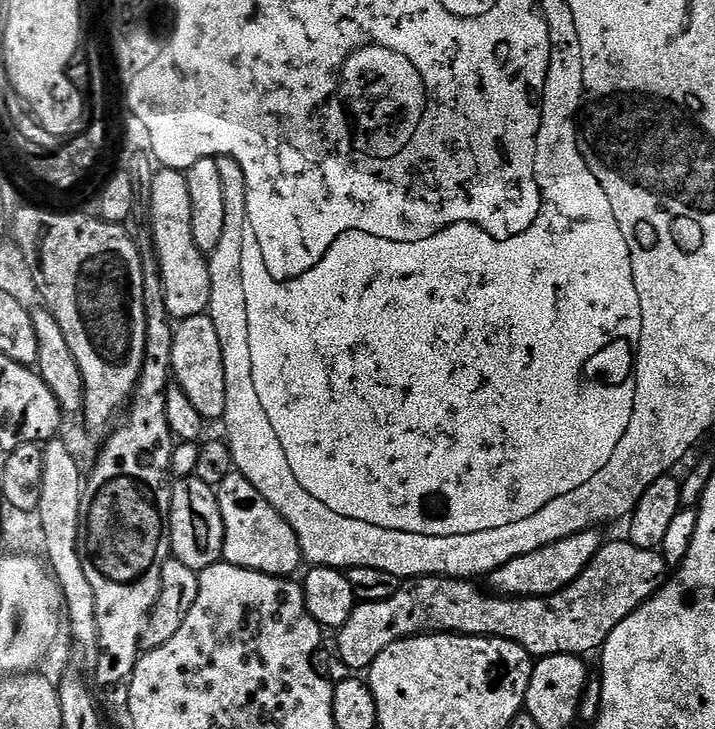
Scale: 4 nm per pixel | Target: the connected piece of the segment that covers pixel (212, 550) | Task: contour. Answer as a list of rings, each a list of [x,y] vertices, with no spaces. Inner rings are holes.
[[[193,474],[177,479],[171,489],[170,506],[166,509],[166,540],[169,545],[172,543],[174,559],[199,574],[204,568],[217,563],[224,554],[224,523],[216,488]]]

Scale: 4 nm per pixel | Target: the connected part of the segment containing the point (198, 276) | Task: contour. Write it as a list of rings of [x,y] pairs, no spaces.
[[[161,167],[153,175],[150,219],[152,238],[160,259],[160,277],[164,283],[168,315],[176,322],[205,315],[212,300],[212,279],[205,253],[200,252],[194,242],[190,186],[186,186],[186,175],[181,169]]]

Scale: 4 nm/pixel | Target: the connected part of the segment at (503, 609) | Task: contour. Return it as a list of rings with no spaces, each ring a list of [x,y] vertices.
[[[621,542],[605,543],[574,582],[549,596],[509,598],[489,594],[483,587],[475,588],[471,579],[452,576],[409,579],[392,597],[357,603],[348,621],[335,633],[335,651],[356,674],[371,668],[386,646],[421,634],[497,636],[518,642],[533,658],[583,657],[584,652],[603,648],[614,626],[656,593],[666,576],[664,568],[666,561],[659,551]]]

